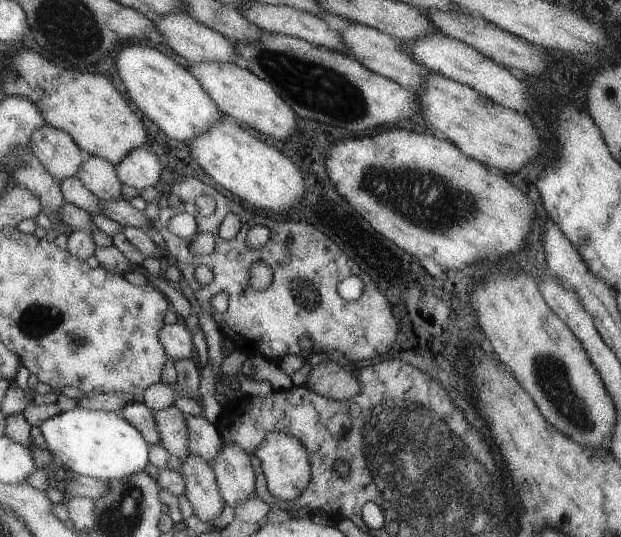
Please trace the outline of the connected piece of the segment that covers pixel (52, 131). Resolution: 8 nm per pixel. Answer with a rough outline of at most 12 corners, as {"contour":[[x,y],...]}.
{"contour":[[44,124],[29,151],[58,182],[88,158],[66,132]]}

